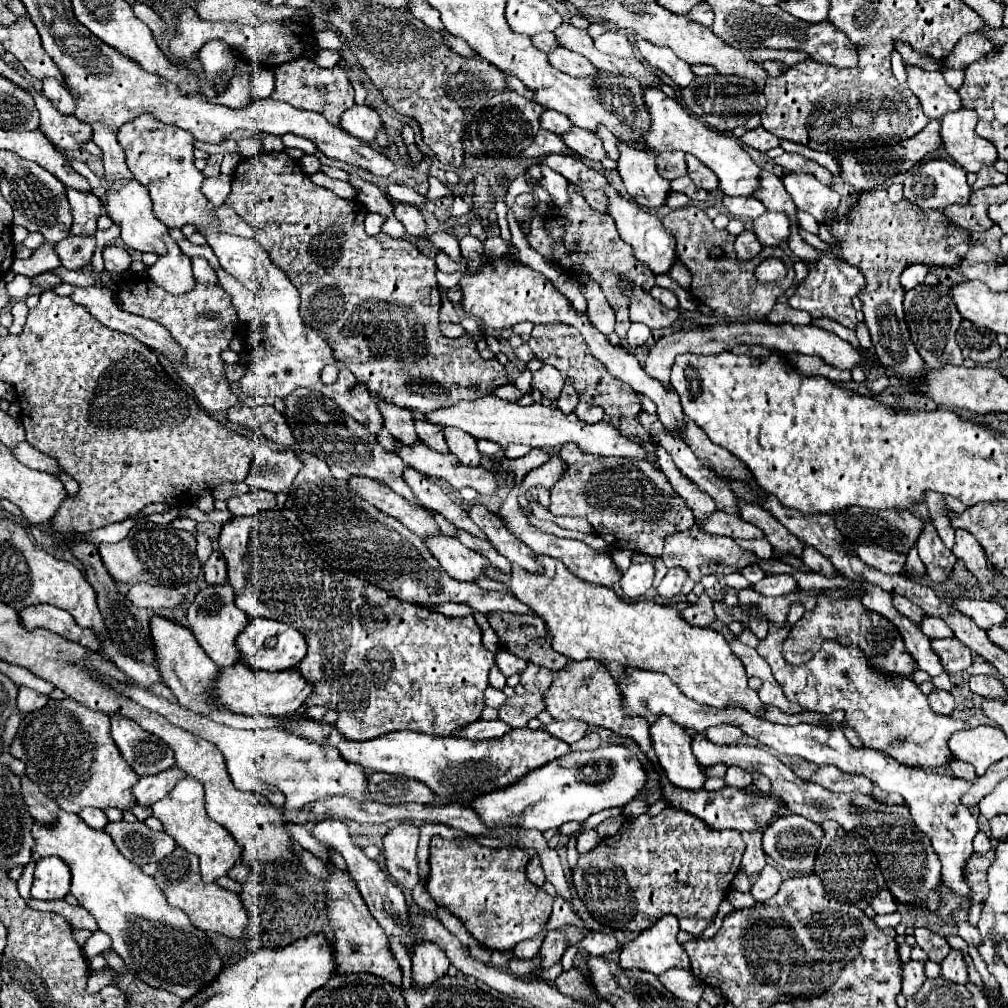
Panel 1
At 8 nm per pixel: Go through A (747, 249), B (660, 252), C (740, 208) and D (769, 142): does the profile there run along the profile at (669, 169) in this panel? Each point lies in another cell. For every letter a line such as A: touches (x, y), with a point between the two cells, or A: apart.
A: apart
B: apart
C: apart
D: apart

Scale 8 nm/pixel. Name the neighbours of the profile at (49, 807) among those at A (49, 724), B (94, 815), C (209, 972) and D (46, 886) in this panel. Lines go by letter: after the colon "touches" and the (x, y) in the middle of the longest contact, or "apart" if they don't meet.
A: touches (43, 792)
B: apart
C: touches (48, 823)
D: apart

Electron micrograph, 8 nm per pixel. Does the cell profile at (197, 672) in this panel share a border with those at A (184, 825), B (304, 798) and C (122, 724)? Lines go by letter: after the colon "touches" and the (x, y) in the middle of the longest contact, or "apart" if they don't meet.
A: apart
B: touches (191, 710)
C: apart

